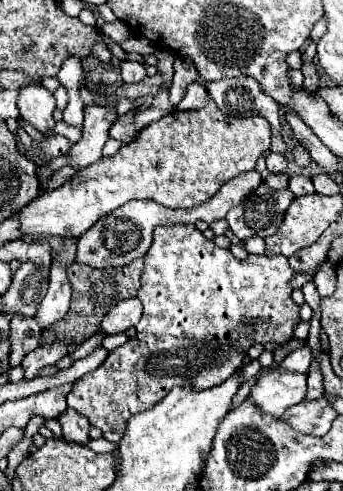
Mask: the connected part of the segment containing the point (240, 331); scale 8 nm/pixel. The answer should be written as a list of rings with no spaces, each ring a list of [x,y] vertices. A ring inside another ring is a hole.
[[[169,224],[169,226],[157,226],[155,232],[153,232],[153,244],[149,248],[149,252],[145,254],[145,268],[143,268],[143,274],[141,274],[141,288],[137,292],[137,298],[141,300],[143,304],[143,316],[139,320],[139,324],[135,326],[137,328],[137,336],[127,340],[123,346],[119,346],[117,350],[109,352],[107,360],[93,372],[85,374],[81,380],[77,380],[73,384],[73,390],[67,394],[67,406],[73,408],[75,412],[83,414],[91,426],[97,426],[101,428],[103,432],[103,438],[111,440],[111,442],[119,442],[123,432],[125,432],[125,426],[127,426],[127,420],[131,414],[137,414],[137,412],[143,412],[147,408],[153,408],[171,388],[175,386],[181,386],[181,388],[195,388],[195,390],[205,390],[205,388],[211,388],[211,386],[217,386],[221,382],[225,382],[233,372],[241,370],[243,366],[243,358],[247,354],[247,350],[251,348],[251,342],[259,342],[259,344],[267,344],[267,342],[275,342],[275,344],[285,344],[287,340],[293,338],[293,328],[301,322],[299,318],[299,306],[291,300],[291,278],[297,274],[291,266],[289,266],[289,260],[285,256],[255,256],[255,254],[249,254],[245,260],[237,260],[227,248],[219,248],[215,246],[211,240],[207,240],[197,228],[195,224]]]

